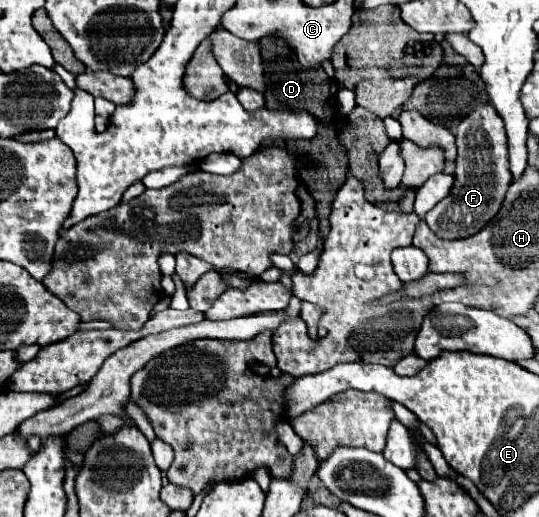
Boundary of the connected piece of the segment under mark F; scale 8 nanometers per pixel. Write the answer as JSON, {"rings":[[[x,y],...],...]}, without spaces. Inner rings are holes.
{"rings":[[[491,104],[475,106],[457,126],[457,168],[453,192],[427,212],[425,222],[443,240],[469,238],[477,234],[501,208],[501,200],[511,184],[507,162],[507,136],[503,120]]]}

